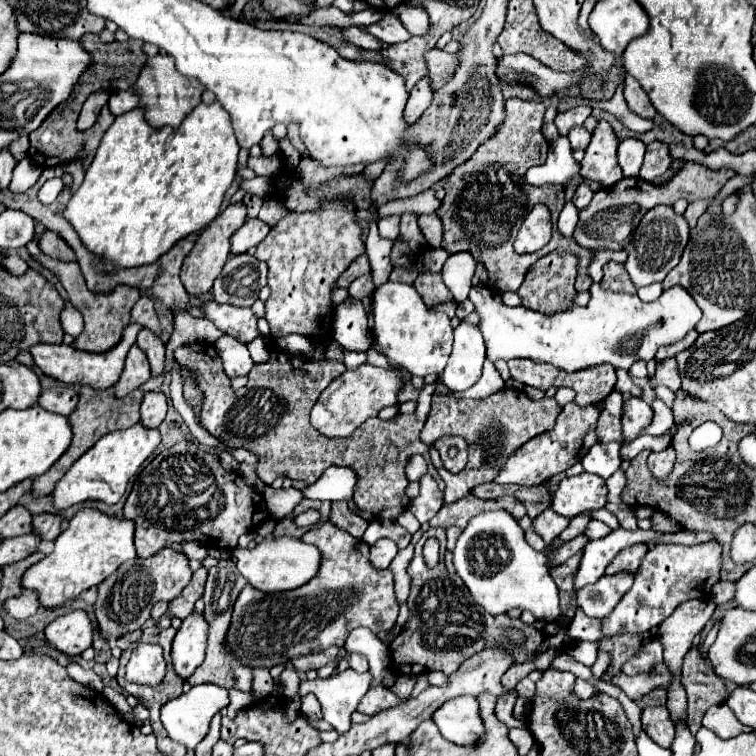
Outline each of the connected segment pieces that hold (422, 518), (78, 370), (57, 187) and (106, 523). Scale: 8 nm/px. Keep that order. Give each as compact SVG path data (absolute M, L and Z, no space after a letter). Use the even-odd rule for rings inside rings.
M425 474L421 478L421 492L415 500L411 500L409 510L421 524L425 524L439 512L441 506L443 506L443 494L439 492L437 482L429 474Z
M129 324L121 336L121 344L113 346L109 352L81 352L73 346L65 346L65 344L37 344L31 348L33 360L35 364L51 378L67 382L67 384L89 384L93 388L109 388L113 384L117 384L119 376L121 376L121 368L125 364L125 356L129 352L129 348L135 344L135 336L139 332L139 324Z
M51 178L39 188L39 200L41 204L53 204L59 192L63 190L63 180L61 178Z
M97 508L79 510L71 518L67 530L55 540L55 550L25 572L23 588L35 590L45 608L55 608L77 598L81 590L101 584L125 560L133 560L137 556L133 532L133 520L125 520L123 516L107 516Z

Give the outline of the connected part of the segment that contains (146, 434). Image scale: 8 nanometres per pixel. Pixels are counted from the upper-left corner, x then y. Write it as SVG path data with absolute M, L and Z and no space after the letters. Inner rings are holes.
M141 422L133 424L125 430L115 430L99 438L99 442L89 448L57 482L53 498L57 510L69 508L73 504L85 500L103 500L107 504L115 504L125 494L129 480L137 474L141 464L151 456L151 452L161 444L161 432L157 428L143 428Z

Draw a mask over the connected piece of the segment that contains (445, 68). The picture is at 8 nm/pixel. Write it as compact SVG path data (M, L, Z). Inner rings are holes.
M433 48L431 52L425 54L425 58L427 58L427 64L429 64L431 86L435 90L445 86L453 78L453 72L457 70L457 54L449 54L445 50Z

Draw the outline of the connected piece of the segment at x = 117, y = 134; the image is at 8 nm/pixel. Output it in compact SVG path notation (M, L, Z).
M217 100L213 104L201 102L195 106L177 128L153 128L145 120L143 108L129 110L127 114L117 116L105 132L93 162L85 170L83 184L65 208L65 218L73 224L89 250L109 260L107 270L151 264L177 240L199 232L199 228L209 224L219 214L225 192L235 180L237 154L239 144L233 134L229 112L225 112Z

